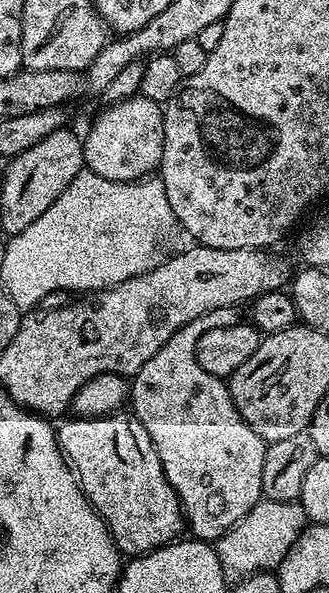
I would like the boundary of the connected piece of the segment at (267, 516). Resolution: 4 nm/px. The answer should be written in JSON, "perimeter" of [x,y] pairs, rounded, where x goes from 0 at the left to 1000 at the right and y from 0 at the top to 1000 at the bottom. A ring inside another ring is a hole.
{"perimeter":[[[793,843],[657,914],[663,944],[690,970],[751,971],[796,963],[842,963],[854,944],[888,924],[936,875],[915,845],[842,847]]]}

